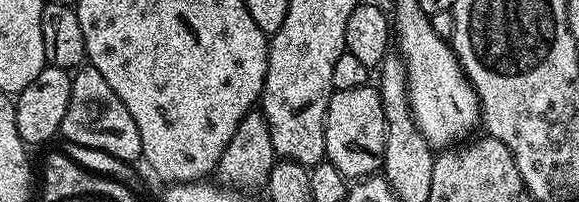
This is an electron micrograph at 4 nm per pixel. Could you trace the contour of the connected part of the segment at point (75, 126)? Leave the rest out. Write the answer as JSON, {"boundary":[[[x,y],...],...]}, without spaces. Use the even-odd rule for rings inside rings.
{"boundary":[[[89,63],[74,70],[69,91],[69,107],[65,107],[65,119],[59,128],[61,137],[75,145],[84,145],[87,149],[100,149],[119,161],[139,161],[143,156],[141,131],[133,123],[133,115],[117,99],[113,87],[105,83],[105,75]]]}

